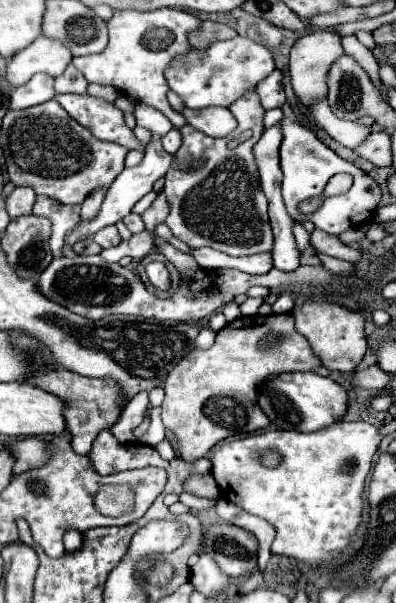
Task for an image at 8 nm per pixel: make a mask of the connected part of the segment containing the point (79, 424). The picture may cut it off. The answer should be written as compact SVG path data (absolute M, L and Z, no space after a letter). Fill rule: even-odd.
M58 369L58 373L46 373L46 377L34 377L34 381L28 383L38 385L40 389L46 389L48 393L54 393L66 401L66 421L68 421L68 431L72 433L72 445L76 453L88 455L98 433L110 429L120 419L124 393L122 387L110 377L90 379L66 369Z

